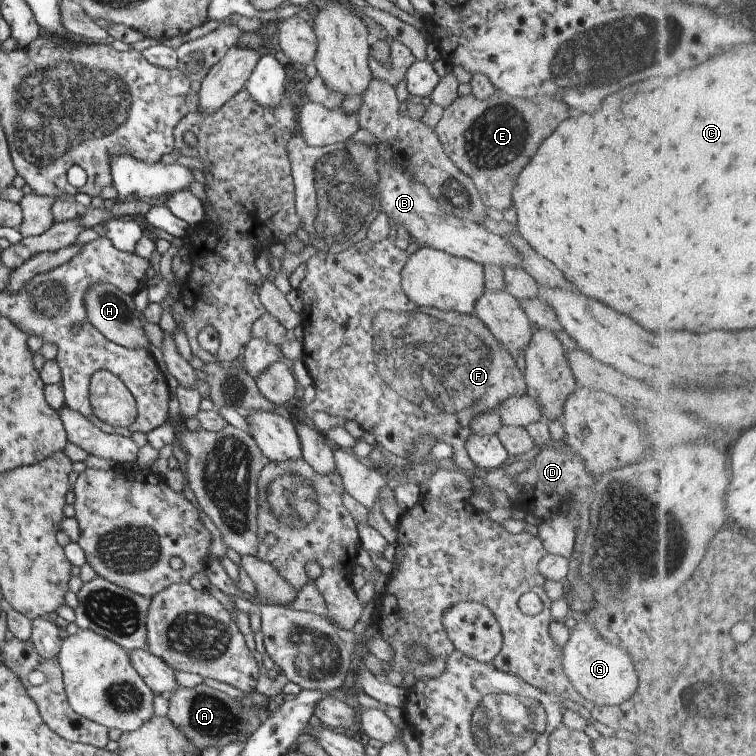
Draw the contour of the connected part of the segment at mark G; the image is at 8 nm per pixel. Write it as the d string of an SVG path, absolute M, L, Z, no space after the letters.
M582 617L570 630L562 652L561 670L564 678L569 680L574 690L585 700L590 700L599 706L617 706L633 696L637 687L637 676L631 656L625 650L611 646L595 632L589 620Z

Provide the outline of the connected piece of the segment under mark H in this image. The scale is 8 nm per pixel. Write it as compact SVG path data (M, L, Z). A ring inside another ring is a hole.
M95 282L87 286L84 296L81 296L83 308L85 308L85 318L87 322L93 326L98 332L101 332L107 340L125 346L125 348L139 348L148 353L149 342L143 328L141 328L141 320L139 314L135 310L132 302L132 294L125 294L118 291L110 283Z

